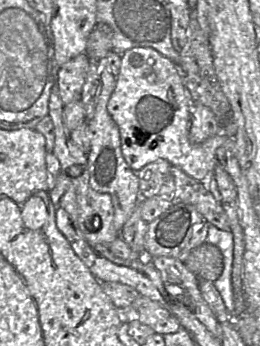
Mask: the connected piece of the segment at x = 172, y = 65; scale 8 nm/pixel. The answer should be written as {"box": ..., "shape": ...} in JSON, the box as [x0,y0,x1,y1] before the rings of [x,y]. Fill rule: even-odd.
{"box":[107,47,229,180],"shape":[[[135,47],[121,53],[121,66],[115,89],[107,103],[107,111],[119,128],[121,151],[126,163],[137,171],[148,163],[164,159],[196,180],[211,176],[216,166],[216,151],[229,137],[217,134],[202,143],[194,144],[190,141],[189,130],[194,103],[177,64],[152,48]]]}

